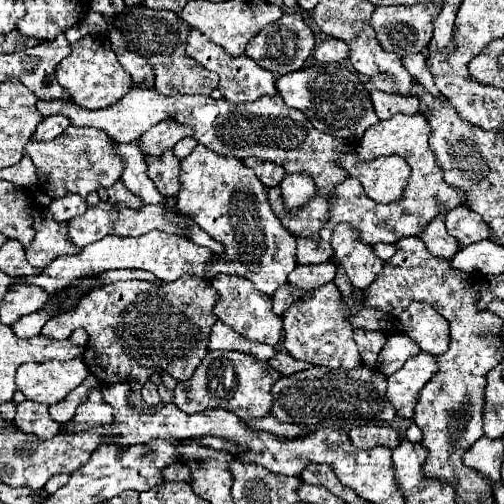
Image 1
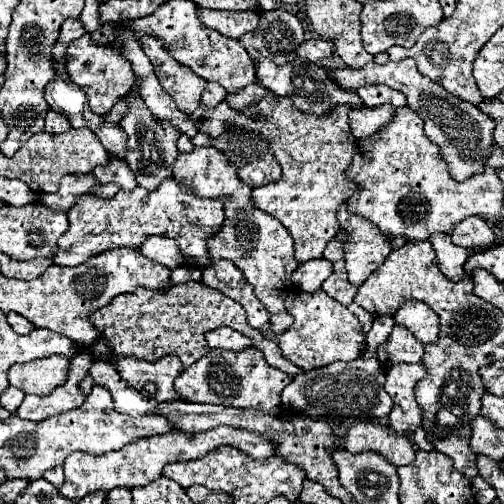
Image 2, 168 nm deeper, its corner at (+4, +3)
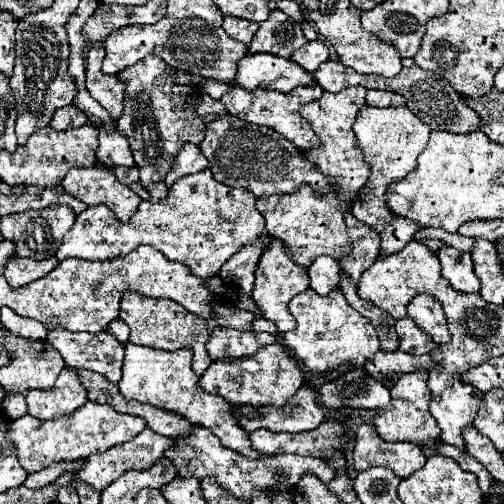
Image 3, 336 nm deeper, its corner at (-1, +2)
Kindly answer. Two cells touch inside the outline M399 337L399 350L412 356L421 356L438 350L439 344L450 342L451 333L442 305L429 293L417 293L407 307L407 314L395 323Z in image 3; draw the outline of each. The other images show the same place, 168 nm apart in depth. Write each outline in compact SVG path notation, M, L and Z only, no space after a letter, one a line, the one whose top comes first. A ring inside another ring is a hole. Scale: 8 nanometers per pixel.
M417 293L408 304L406 316L412 318L437 343L450 342L451 333L442 305L429 293Z
M406 315L397 319L396 333L399 337L399 350L412 356L421 356L438 350L439 343L432 336L422 331L412 318Z

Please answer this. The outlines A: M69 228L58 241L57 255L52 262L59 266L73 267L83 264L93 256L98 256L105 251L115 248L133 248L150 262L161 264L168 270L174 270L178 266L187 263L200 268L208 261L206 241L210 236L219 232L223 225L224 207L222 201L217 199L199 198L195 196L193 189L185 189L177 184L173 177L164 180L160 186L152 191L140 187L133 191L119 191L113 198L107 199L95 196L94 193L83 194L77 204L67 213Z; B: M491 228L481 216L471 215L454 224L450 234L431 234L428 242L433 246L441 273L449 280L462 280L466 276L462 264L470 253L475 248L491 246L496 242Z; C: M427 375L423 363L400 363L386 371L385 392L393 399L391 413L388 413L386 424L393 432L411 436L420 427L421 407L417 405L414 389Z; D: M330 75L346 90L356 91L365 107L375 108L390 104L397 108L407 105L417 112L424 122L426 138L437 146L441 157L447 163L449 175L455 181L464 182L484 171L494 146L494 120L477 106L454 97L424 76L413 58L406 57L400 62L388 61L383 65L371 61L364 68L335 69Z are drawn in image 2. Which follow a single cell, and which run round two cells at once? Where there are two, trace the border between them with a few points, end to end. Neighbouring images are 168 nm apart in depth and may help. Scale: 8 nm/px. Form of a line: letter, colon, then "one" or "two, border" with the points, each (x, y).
A: two, border (136, 249), (147, 236), (151, 234), (164, 235), (171, 237), (176, 242), (186, 262)
B: two, border (450, 234), (450, 239), (456, 245), (461, 245), (470, 252)
C: one
D: two, border (355, 90), (368, 84), (388, 85), (397, 89), (406, 98), (406, 104)

